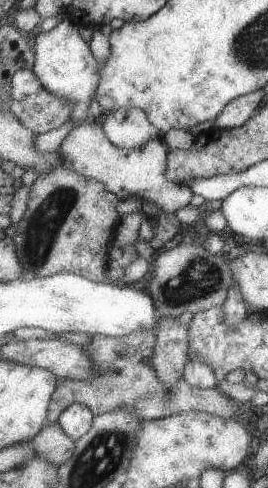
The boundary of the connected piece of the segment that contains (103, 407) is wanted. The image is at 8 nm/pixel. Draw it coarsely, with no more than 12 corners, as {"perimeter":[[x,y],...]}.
{"perimeter":[[152,328],[93,335],[92,380],[59,378],[50,423],[73,403],[144,420],[187,412],[244,417],[214,386],[172,389]]}

